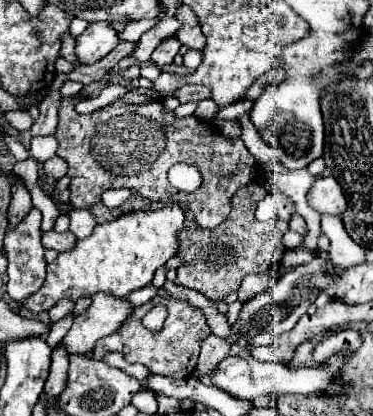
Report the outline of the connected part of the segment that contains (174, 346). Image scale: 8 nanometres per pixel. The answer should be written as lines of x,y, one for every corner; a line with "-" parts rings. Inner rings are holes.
156,297
140,307
136,307
136,311
132,313
132,317
122,325
122,329
118,329
116,333
100,339
94,347
94,359
102,361
106,353
122,353
126,355
128,363
142,363
146,365
152,373
156,375
164,375
164,377
172,377
172,379
184,379
188,377
198,361
200,355
200,343
210,335
210,327
208,321
202,313
202,309
180,301
180,299
164,299
164,297
-
154,305
164,305
168,311
168,317
164,321
164,327
160,331
150,331
142,325
142,317
154,307

